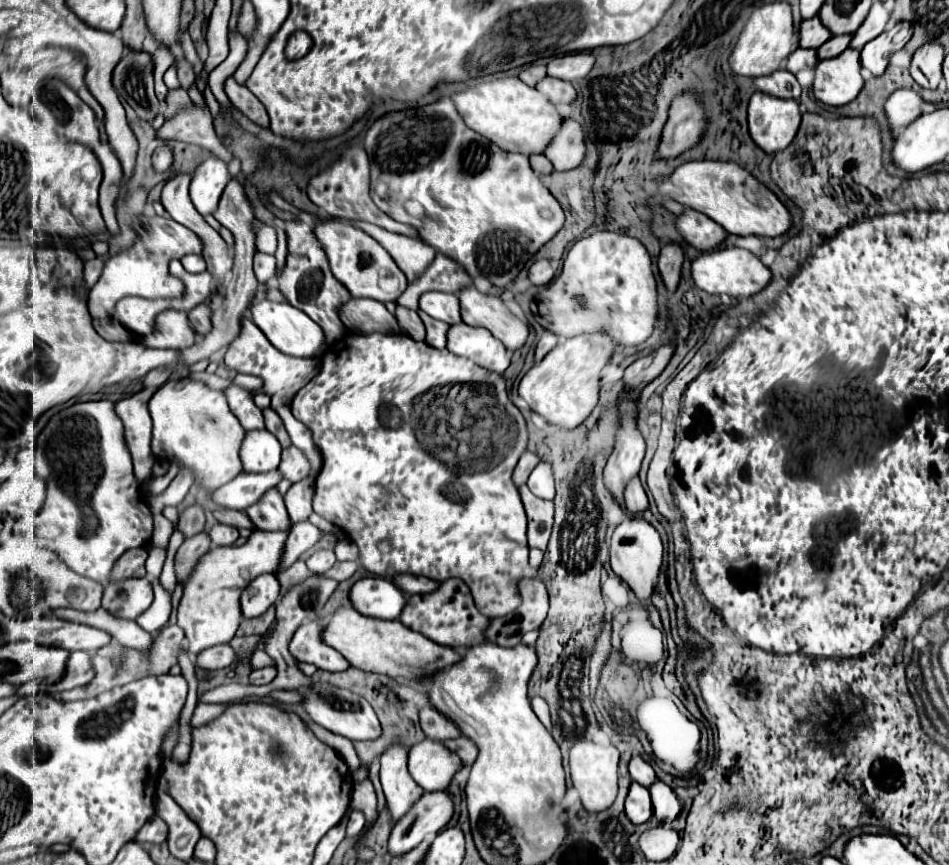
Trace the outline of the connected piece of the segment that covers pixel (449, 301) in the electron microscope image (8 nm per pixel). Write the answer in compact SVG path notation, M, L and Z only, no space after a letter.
M428 291L420 297L420 309L424 309L430 317L446 321L450 325L460 323L460 307L458 297L454 293L442 293L442 291Z

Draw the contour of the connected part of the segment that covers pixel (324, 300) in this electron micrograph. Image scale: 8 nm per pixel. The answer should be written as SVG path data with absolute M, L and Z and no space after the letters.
M294 219L286 223L286 233L288 233L288 261L284 271L278 275L280 291L288 297L288 301L294 307L304 311L324 329L326 343L336 343L344 333L344 325L338 317L338 309L340 305L350 301L352 295L350 291L346 291L346 287L342 287L342 283L338 283L338 279L334 279L322 243L318 243L318 237L314 235L314 225Z

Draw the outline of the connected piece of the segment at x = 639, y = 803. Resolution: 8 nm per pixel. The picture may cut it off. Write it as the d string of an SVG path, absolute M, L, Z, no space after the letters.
M632 783L626 797L626 815L632 823L646 823L652 817L650 793L640 783Z

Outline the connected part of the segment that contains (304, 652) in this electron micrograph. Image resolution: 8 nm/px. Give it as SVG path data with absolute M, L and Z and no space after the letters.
M324 619L302 623L302 627L298 627L298 631L290 641L290 653L298 661L314 663L318 669L326 669L326 671L348 669L350 667L348 661L338 651L330 649L330 645L322 643L322 627L326 627Z

